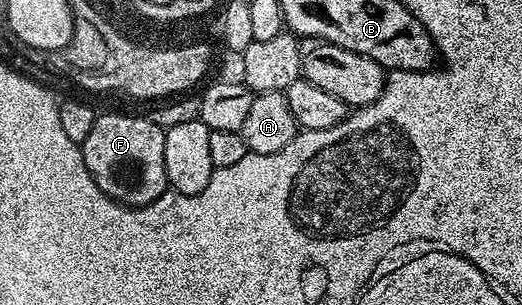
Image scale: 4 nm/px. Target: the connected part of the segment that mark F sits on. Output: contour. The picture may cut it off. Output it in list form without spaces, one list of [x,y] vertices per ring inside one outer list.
[[[142,114],[134,120],[99,115],[97,127],[80,145],[84,166],[88,166],[96,186],[100,186],[108,198],[127,208],[143,208],[160,198],[168,188],[164,170],[165,137],[165,131]]]

